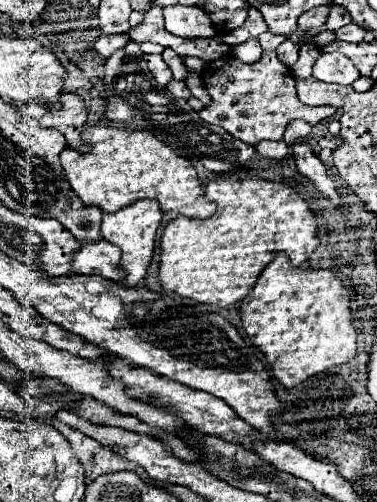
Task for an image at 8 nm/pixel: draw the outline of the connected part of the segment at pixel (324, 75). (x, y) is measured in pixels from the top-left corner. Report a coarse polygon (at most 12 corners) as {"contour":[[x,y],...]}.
{"contour":[[320,52],[314,78],[352,84],[360,72],[340,52]]}

